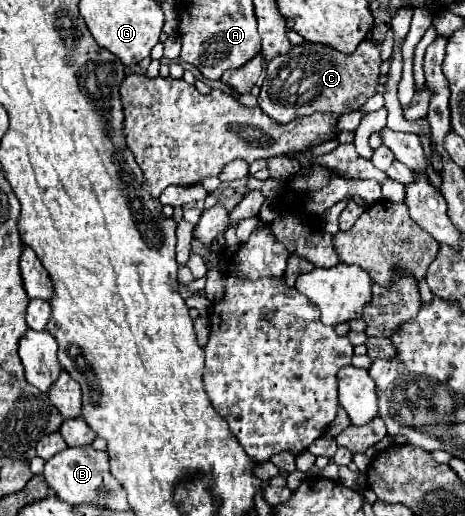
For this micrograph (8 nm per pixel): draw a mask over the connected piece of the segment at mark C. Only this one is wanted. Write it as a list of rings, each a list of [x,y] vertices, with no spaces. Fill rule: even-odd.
[[[364,40],[354,54],[342,54],[324,44],[304,42],[302,46],[294,46],[290,54],[276,56],[268,64],[258,96],[258,108],[276,122],[290,122],[314,112],[342,116],[344,112],[358,110],[376,94],[380,64],[380,50],[372,40]]]

